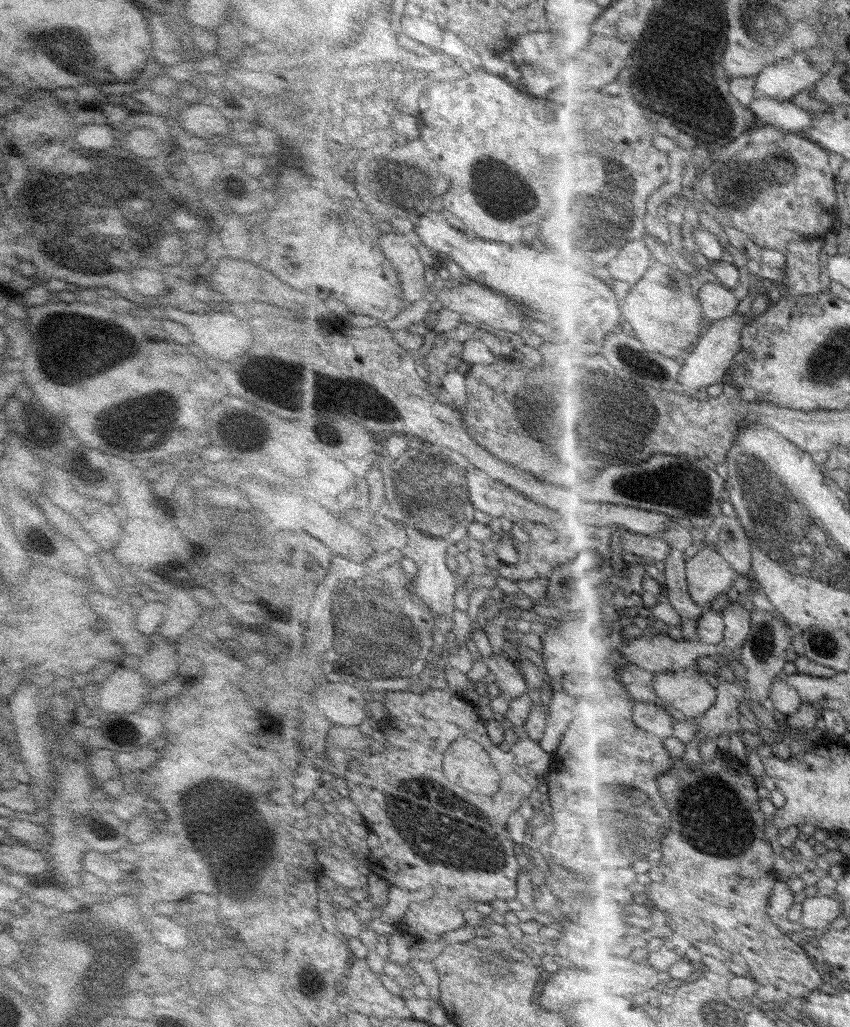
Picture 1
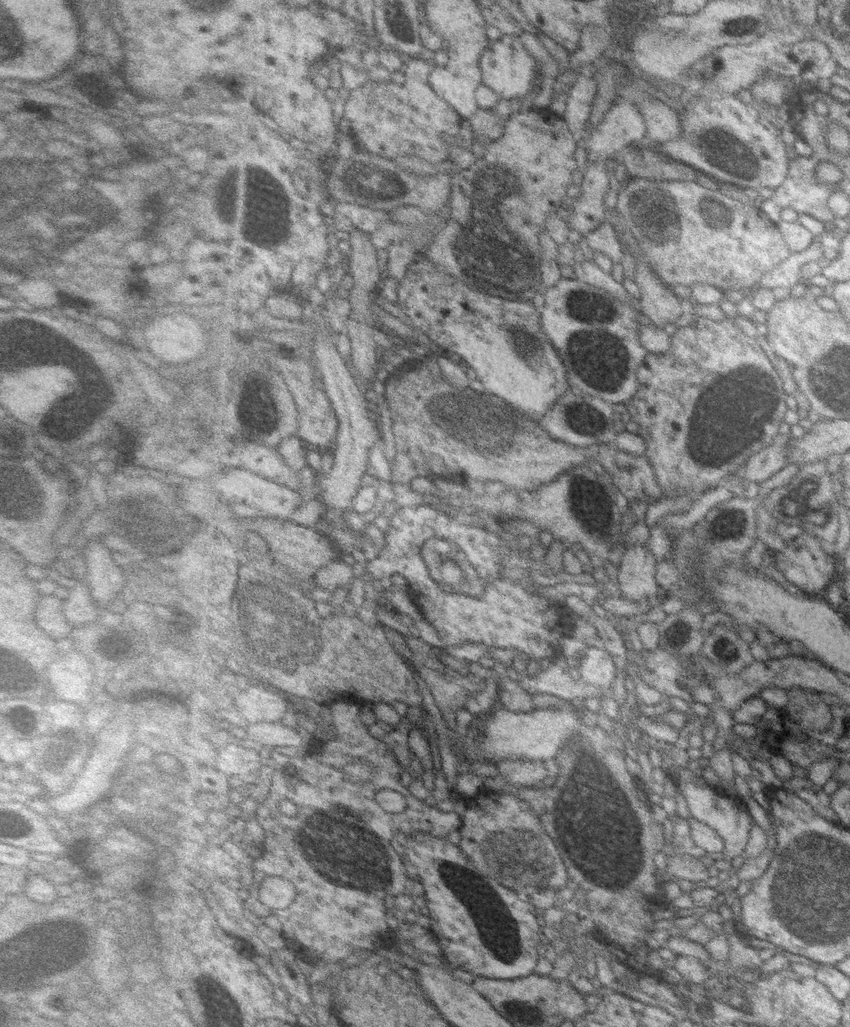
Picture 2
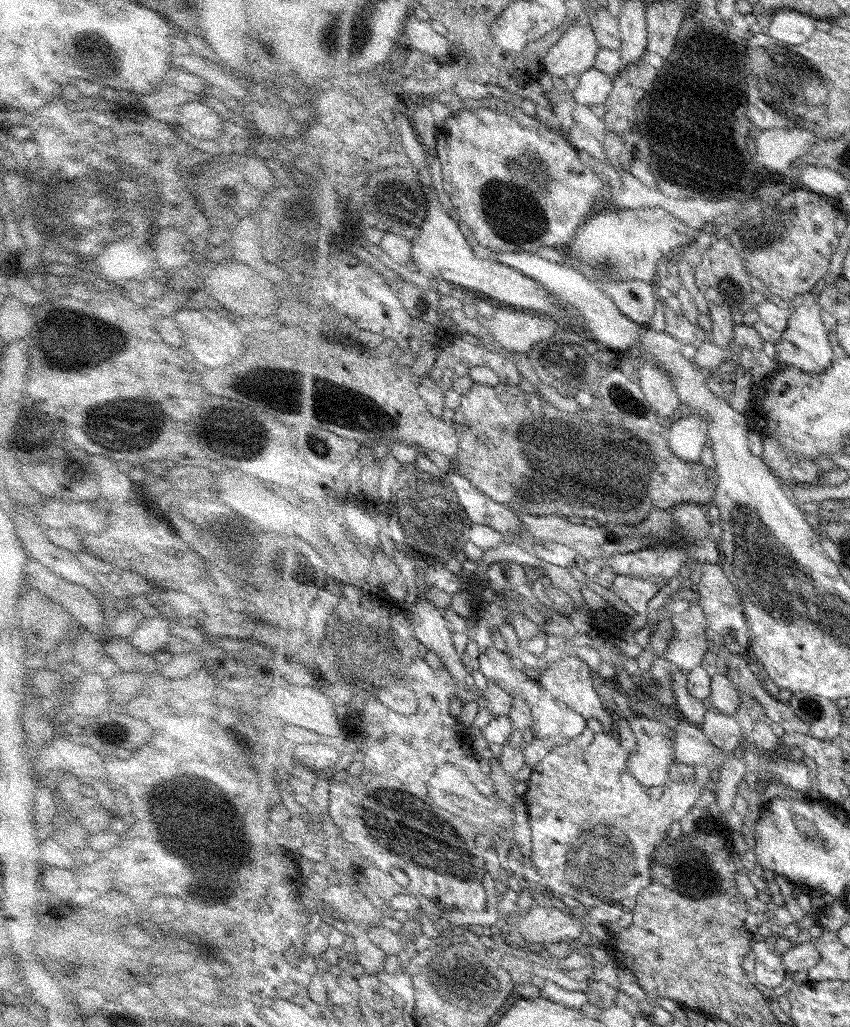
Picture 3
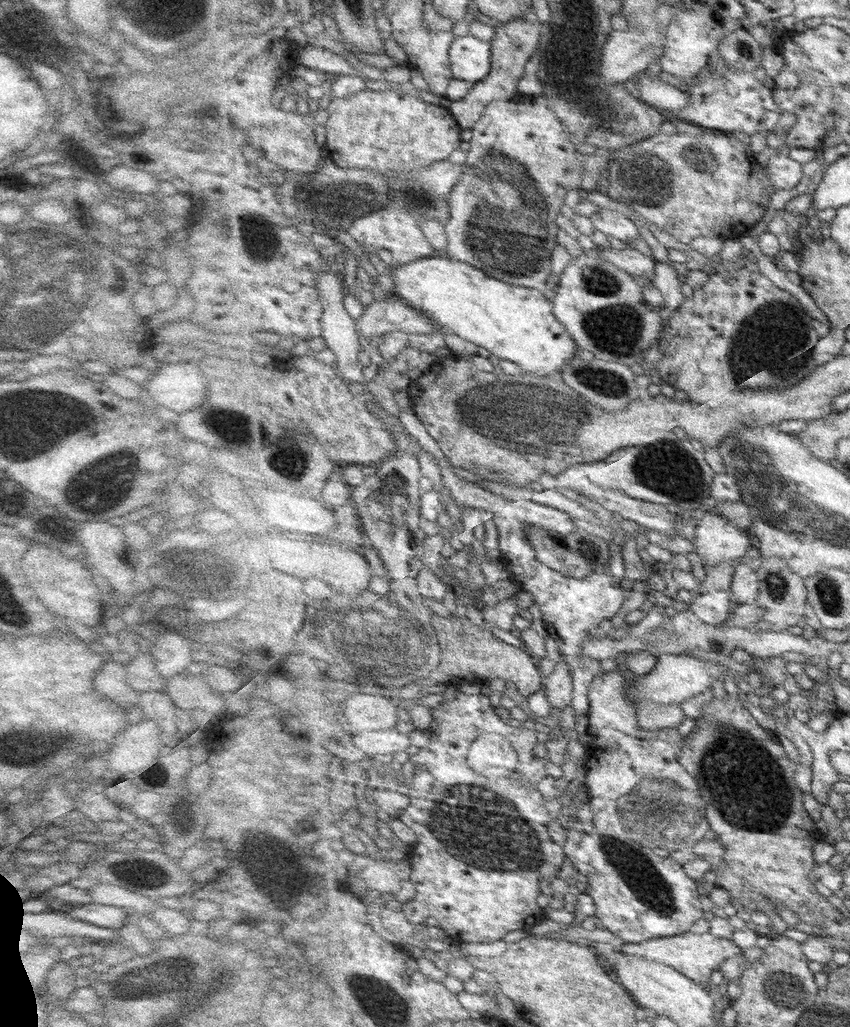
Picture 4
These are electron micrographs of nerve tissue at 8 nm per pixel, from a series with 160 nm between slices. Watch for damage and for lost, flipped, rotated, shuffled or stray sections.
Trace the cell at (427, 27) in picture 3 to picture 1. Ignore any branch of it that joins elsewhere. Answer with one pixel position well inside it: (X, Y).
(431, 35)

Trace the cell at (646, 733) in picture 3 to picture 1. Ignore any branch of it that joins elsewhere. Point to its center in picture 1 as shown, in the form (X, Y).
(656, 720)

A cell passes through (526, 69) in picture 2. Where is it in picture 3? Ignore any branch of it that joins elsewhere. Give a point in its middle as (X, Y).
(594, 89)

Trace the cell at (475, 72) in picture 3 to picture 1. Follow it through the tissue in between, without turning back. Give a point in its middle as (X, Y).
(468, 4)

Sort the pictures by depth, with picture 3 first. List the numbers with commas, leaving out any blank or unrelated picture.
3, 1, 4, 2

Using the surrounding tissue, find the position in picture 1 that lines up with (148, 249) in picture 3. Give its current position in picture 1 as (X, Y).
(142, 247)

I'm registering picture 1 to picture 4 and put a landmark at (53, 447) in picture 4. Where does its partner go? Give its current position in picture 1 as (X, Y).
(106, 377)

